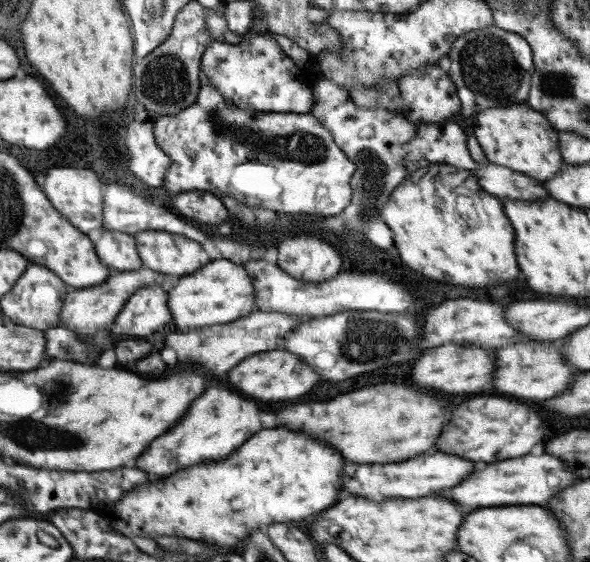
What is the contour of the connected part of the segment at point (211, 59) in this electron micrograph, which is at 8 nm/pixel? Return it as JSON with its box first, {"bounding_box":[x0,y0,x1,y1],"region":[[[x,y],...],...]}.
{"bounding_box":[199,22,313,114],"region":[[[251,22],[248,32],[242,34],[241,41],[230,44],[221,40],[210,42],[204,49],[199,64],[199,70],[210,80],[210,85],[218,89],[218,93],[234,106],[248,113],[294,113],[308,114],[313,105],[313,96],[310,86],[300,82],[303,72],[296,67],[292,60],[280,49],[274,33],[267,29],[262,22]]]}

